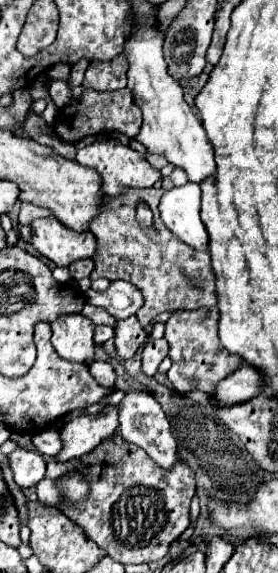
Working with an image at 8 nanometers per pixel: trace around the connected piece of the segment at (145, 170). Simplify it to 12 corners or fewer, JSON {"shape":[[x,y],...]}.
{"shape":[[115,139],[79,149],[95,169],[105,195],[161,179],[143,155]]}

